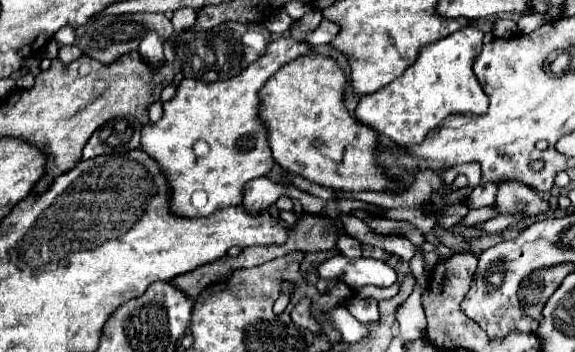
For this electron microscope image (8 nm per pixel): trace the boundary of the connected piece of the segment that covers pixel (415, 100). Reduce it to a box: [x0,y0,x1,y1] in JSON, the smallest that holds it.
[356,24,488,146]

